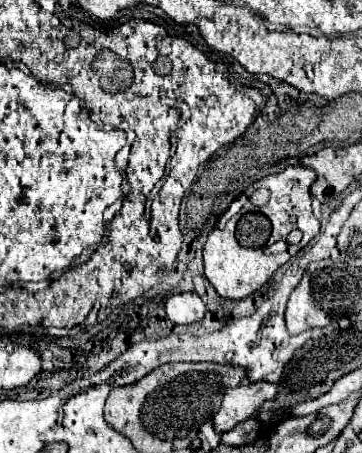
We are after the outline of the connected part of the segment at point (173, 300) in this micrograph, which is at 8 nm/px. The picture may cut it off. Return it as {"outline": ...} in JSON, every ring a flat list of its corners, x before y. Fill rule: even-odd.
{"outline":[[178,293,166,301,166,315,170,321,188,325,202,321,204,317,204,301,198,293]]}

